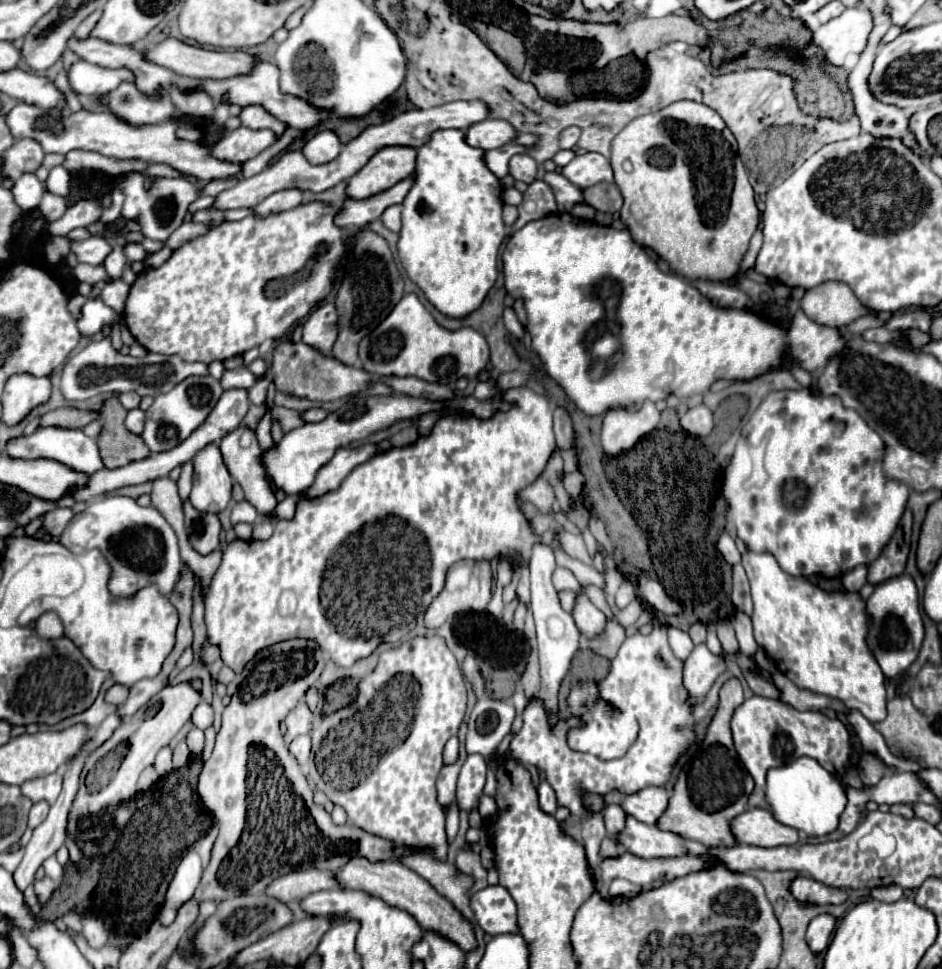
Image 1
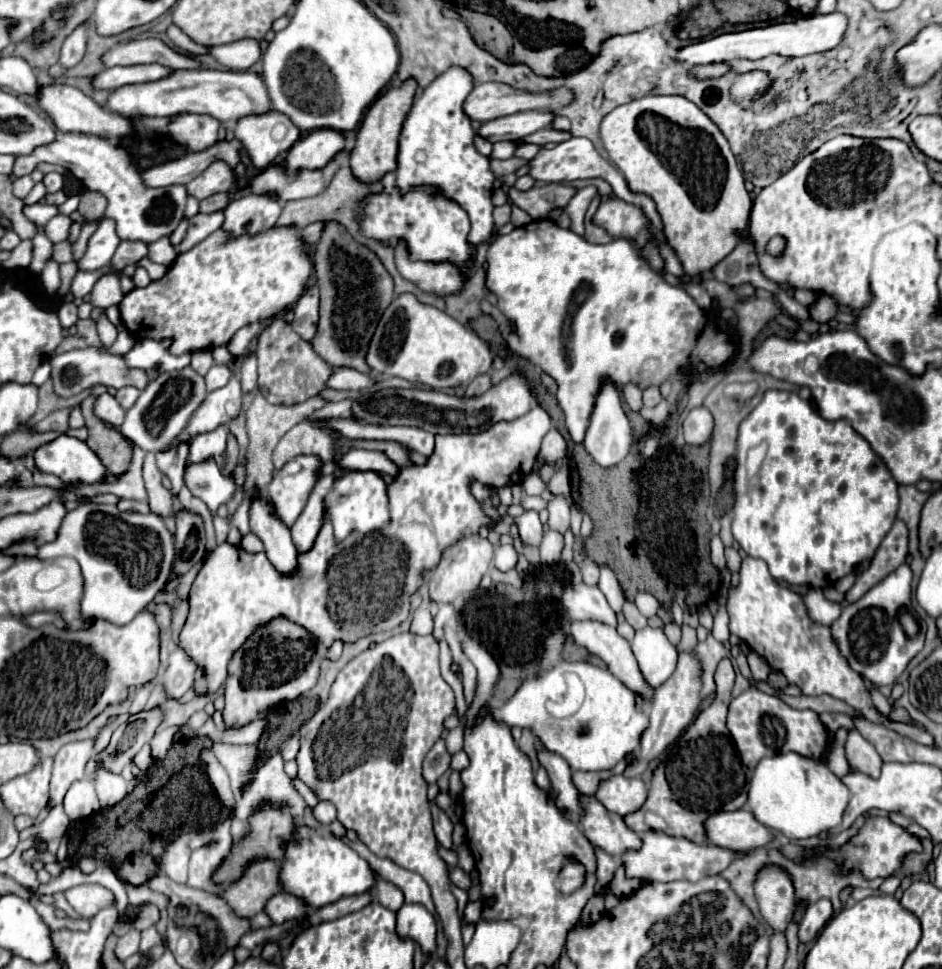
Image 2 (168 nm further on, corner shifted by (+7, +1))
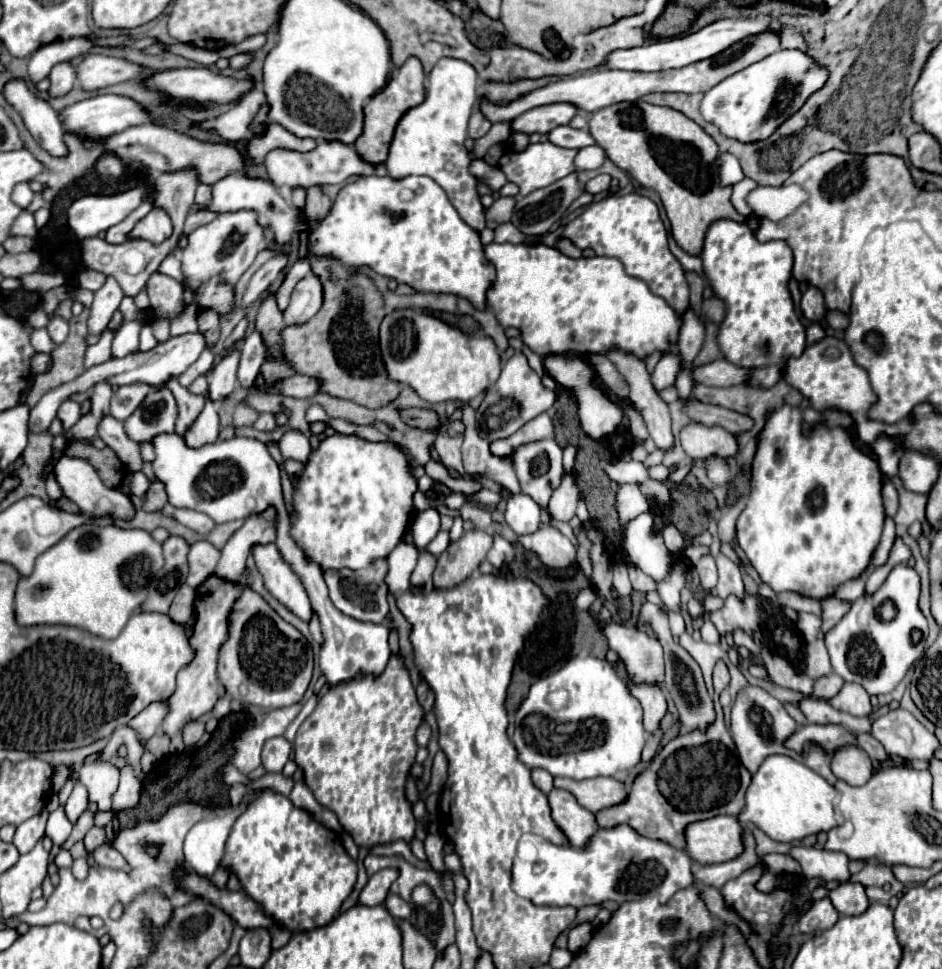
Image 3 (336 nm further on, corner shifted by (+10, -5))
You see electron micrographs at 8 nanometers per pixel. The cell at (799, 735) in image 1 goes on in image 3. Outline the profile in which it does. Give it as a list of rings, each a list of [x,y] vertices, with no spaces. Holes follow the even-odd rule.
[[[747,686],[737,694],[737,700],[731,710],[731,736],[735,740],[743,766],[751,774],[755,774],[759,764],[771,754],[785,754],[795,760],[803,760],[803,754],[789,750],[785,746],[785,742],[797,732],[797,728],[799,728],[797,722],[787,714],[785,706],[777,698],[773,698],[769,692],[765,692],[763,688]]]

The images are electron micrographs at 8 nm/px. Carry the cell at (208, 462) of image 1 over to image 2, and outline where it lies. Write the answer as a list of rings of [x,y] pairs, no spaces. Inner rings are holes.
[[[218,426],[212,432],[198,434],[190,440],[190,454],[188,458],[194,458],[194,462],[202,462],[202,458],[222,458],[226,450],[226,426]]]

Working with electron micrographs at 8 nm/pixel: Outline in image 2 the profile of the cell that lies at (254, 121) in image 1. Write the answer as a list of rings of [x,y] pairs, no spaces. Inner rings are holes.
[[[268,110],[264,114],[250,114],[246,118],[240,118],[234,136],[246,150],[252,166],[262,172],[278,154],[294,146],[300,140],[302,132],[286,114]]]

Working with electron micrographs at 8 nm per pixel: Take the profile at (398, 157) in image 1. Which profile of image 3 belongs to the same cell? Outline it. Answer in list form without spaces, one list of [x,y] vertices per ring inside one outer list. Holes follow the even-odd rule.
[[[409,58],[395,74],[393,78],[387,82],[387,86],[377,92],[363,108],[365,112],[365,124],[363,124],[363,136],[359,136],[359,140],[355,142],[355,148],[359,152],[359,156],[363,156],[363,160],[367,160],[369,164],[381,164],[387,160],[387,150],[395,132],[395,126],[399,122],[399,118],[413,106],[421,104],[425,100],[425,74],[423,74],[423,66],[417,58]]]

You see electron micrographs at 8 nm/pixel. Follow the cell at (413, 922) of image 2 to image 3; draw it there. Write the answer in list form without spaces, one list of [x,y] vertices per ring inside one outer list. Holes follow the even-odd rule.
[[[387,894],[387,898],[385,898],[385,908],[387,908],[389,914],[391,914],[393,918],[397,918],[397,920],[411,920],[411,916],[413,916],[411,906],[409,906],[405,900],[401,900],[397,894]]]

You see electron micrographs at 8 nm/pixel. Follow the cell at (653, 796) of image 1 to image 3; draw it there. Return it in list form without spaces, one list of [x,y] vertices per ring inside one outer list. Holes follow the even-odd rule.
[[[597,776],[597,778],[589,778],[589,780],[569,780],[569,778],[555,778],[555,788],[563,788],[571,794],[575,794],[575,798],[579,800],[581,806],[585,806],[587,810],[591,810],[593,814],[601,812],[603,808],[611,808],[615,804],[623,804],[623,800],[627,800],[627,792],[629,788],[611,778],[611,776]]]

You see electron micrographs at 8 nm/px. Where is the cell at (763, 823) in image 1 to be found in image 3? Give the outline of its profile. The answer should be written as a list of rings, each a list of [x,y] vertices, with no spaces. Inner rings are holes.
[[[715,816],[687,826],[685,850],[699,864],[727,862],[743,854],[743,826],[735,816]]]

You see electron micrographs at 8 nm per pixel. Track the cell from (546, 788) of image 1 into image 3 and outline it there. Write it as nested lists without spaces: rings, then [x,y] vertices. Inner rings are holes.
[[[535,768],[535,770],[531,770],[531,780],[533,780],[533,784],[541,790],[541,792],[551,792],[551,788],[553,788],[553,776],[547,772],[547,770],[541,770],[541,768]]]

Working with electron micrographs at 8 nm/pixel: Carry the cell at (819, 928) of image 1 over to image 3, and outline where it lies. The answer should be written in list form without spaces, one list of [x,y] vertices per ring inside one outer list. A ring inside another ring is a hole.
[[[823,898],[823,900],[817,900],[811,904],[811,908],[801,916],[797,928],[803,934],[813,934],[817,930],[829,930],[837,922],[837,918],[839,918],[839,914],[833,908],[831,900]]]

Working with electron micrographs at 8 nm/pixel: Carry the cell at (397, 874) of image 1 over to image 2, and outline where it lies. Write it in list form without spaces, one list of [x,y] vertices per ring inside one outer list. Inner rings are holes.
[[[296,822],[292,840],[282,844],[284,856],[278,872],[278,884],[282,892],[300,898],[310,910],[318,910],[340,898],[366,892],[374,886],[374,874],[370,864],[360,858],[344,840],[336,836],[322,836],[318,830]]]

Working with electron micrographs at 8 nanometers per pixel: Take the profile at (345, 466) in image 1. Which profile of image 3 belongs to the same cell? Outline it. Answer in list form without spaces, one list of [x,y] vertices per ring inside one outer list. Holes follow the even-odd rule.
[[[275,508],[259,512],[259,516],[249,516],[245,524],[229,538],[221,550],[221,560],[215,574],[227,580],[239,580],[245,570],[247,554],[255,544],[269,544],[275,540]]]

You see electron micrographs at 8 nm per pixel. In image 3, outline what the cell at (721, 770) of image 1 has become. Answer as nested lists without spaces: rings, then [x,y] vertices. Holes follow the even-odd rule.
[[[723,660],[717,662],[715,670],[713,670],[713,686],[715,686],[715,694],[713,694],[713,702],[715,702],[715,720],[705,728],[705,730],[691,730],[691,732],[683,732],[677,738],[673,738],[649,764],[649,768],[645,772],[641,772],[635,782],[633,788],[629,792],[629,798],[613,808],[605,808],[597,814],[597,824],[601,828],[615,828],[619,824],[631,824],[631,820],[635,820],[635,830],[641,836],[647,838],[657,838],[663,840],[675,848],[685,848],[685,828],[691,822],[697,820],[707,820],[719,814],[729,814],[729,816],[739,816],[739,812],[745,806],[745,790],[751,782],[751,774],[745,770],[743,776],[743,766],[739,762],[735,744],[731,740],[729,728],[723,722],[723,712],[721,712],[721,704],[719,704],[719,694],[721,690],[729,684],[729,670],[725,666]]]

